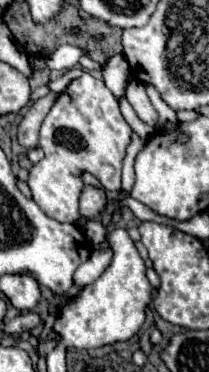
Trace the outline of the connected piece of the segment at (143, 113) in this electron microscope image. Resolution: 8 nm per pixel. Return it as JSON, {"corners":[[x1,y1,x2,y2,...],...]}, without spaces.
{"corners":[[130,78,130,82,126,84,126,98,132,104,134,112,138,114,138,118,148,124,148,126,156,126,158,124,158,112,152,106,152,102,146,96,144,84,138,82,136,78]]}

